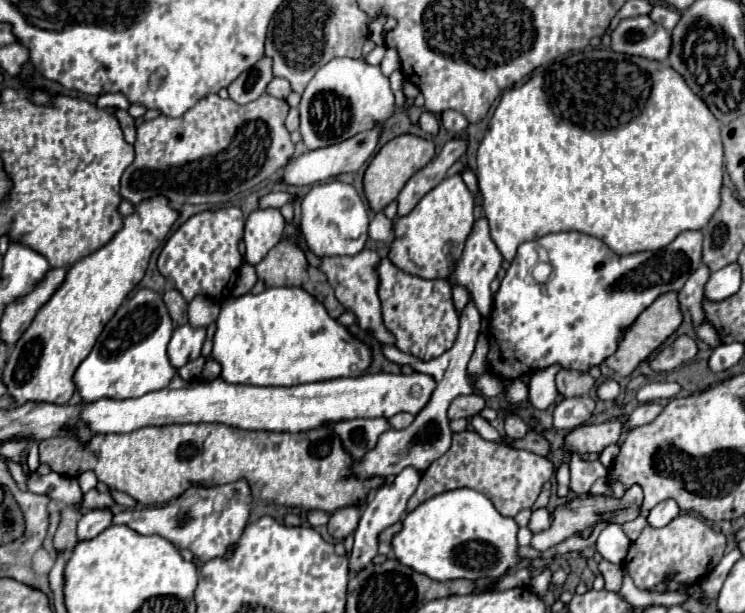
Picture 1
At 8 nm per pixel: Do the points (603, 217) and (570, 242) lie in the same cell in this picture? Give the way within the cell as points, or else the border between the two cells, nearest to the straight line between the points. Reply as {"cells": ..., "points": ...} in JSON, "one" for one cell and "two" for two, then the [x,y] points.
{"cells":"two","points":[[517,253],[522,243],[541,239],[552,233],[568,231],[577,231],[578,233],[597,237],[618,255],[624,256],[647,251]]}

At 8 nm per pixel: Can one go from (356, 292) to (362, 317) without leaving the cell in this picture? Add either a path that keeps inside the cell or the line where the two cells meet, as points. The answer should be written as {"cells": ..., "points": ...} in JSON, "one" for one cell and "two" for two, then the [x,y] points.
{"cells":"one","points":[[359,297]]}

